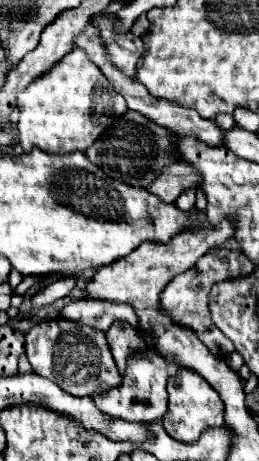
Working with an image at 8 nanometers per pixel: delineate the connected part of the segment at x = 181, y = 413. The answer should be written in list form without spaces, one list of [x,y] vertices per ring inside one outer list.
[[[180,368],[176,376],[168,380],[168,412],[162,418],[164,430],[178,442],[188,442],[188,438],[200,438],[208,428],[224,424],[224,404],[216,390],[196,372]]]

